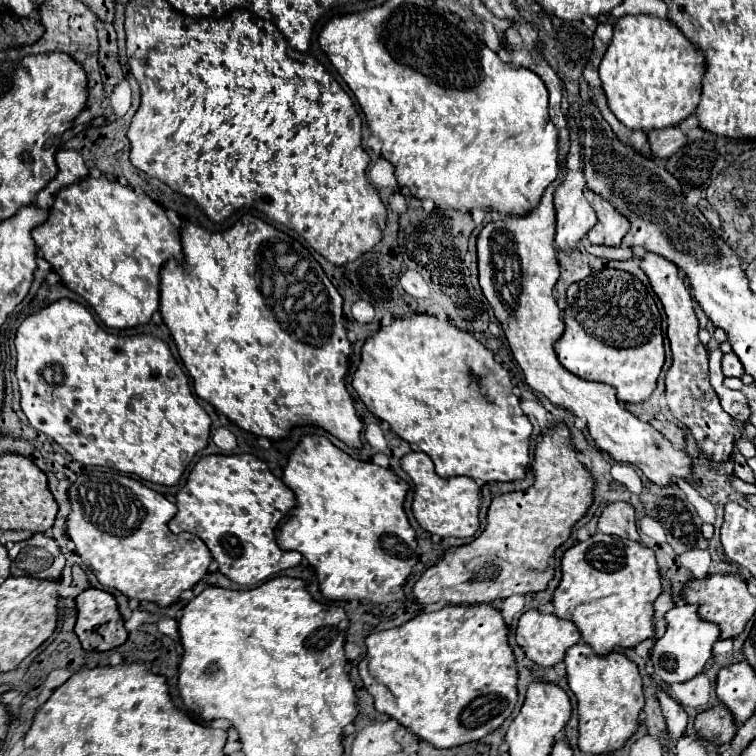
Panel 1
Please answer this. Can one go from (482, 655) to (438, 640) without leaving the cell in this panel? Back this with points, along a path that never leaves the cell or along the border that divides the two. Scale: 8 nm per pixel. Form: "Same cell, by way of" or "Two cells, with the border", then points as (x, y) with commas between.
Same cell, by way of (462, 641)

